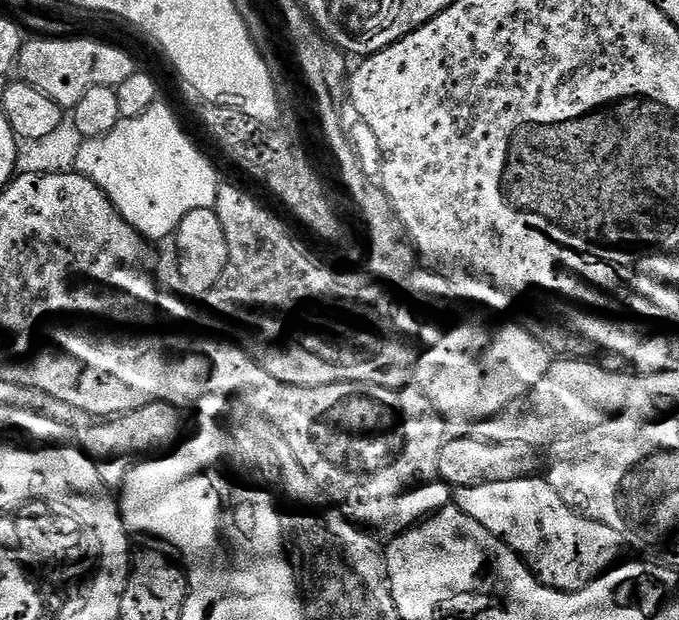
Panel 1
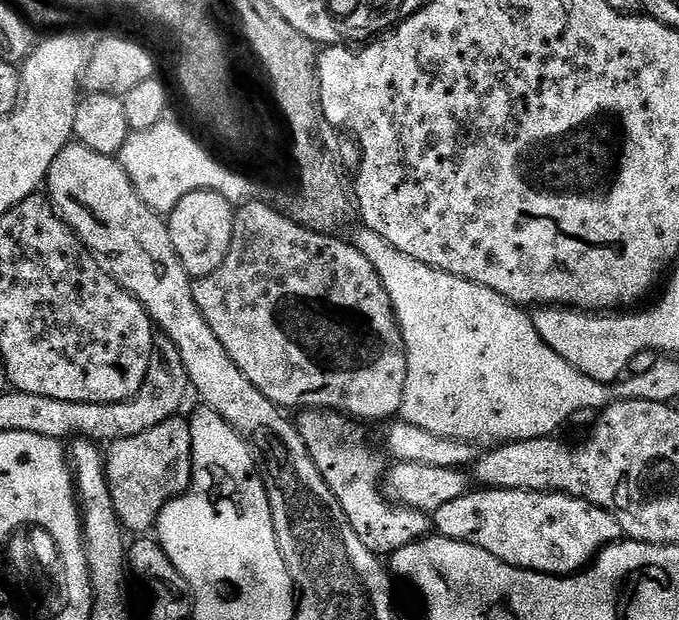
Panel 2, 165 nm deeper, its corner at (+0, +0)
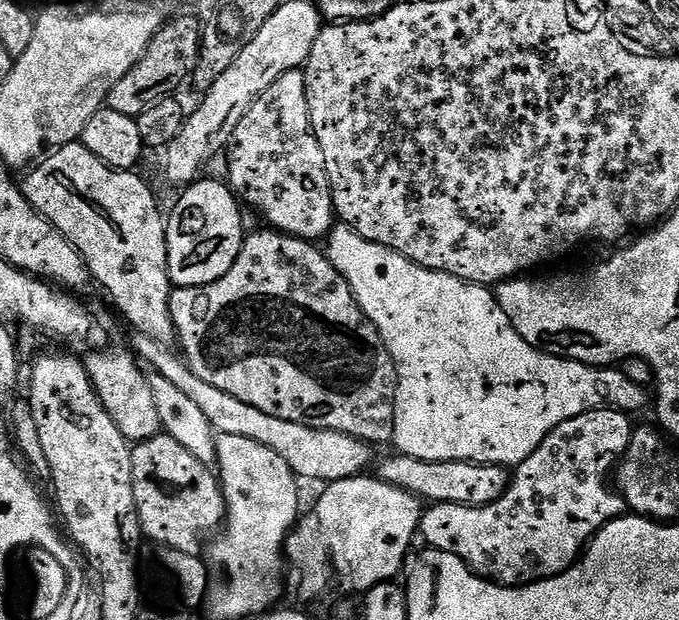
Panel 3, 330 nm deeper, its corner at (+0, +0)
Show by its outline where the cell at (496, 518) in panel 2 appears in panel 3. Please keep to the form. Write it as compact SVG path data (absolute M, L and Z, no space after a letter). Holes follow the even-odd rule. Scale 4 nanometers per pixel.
M613 408L590 410L562 422L542 446L515 469L506 494L492 504L471 508L461 504L432 504L420 517L419 535L429 549L462 558L473 572L505 586L534 584L571 568L581 559L586 545L612 520L625 515L624 497L610 483L620 459L632 441L633 417Z

